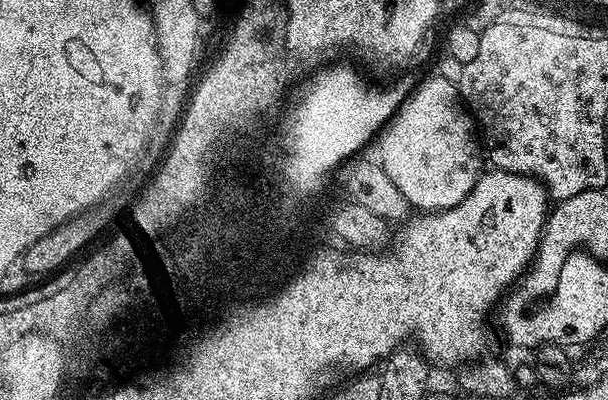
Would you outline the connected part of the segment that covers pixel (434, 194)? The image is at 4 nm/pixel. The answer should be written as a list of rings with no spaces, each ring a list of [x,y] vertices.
[[[439,75],[432,76],[417,85],[379,133],[379,163],[391,175],[391,183],[403,191],[410,206],[417,211],[455,207],[467,199],[483,172],[479,133],[461,100],[458,86]]]

